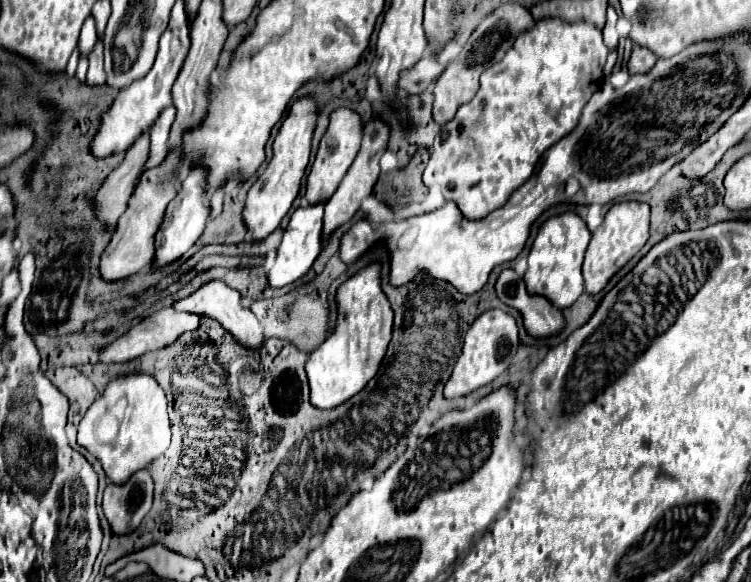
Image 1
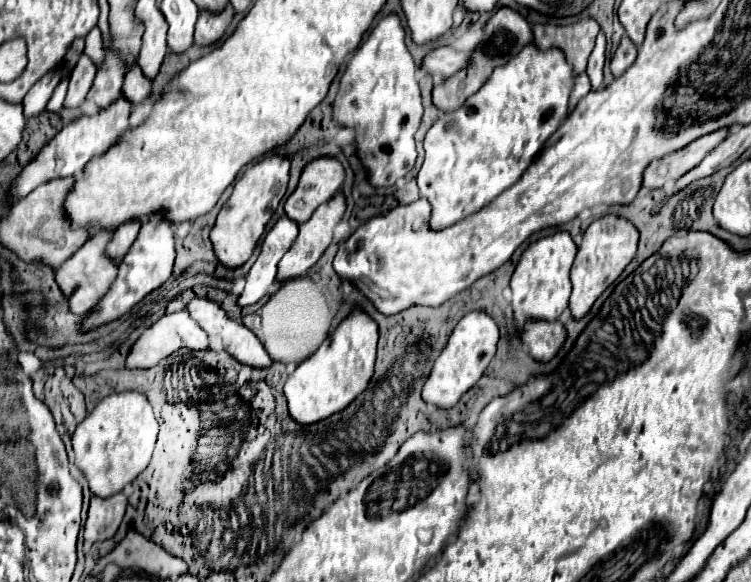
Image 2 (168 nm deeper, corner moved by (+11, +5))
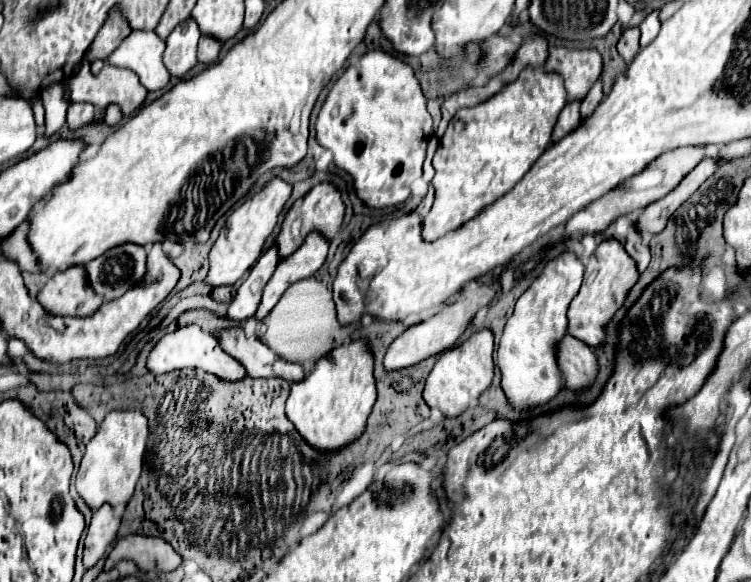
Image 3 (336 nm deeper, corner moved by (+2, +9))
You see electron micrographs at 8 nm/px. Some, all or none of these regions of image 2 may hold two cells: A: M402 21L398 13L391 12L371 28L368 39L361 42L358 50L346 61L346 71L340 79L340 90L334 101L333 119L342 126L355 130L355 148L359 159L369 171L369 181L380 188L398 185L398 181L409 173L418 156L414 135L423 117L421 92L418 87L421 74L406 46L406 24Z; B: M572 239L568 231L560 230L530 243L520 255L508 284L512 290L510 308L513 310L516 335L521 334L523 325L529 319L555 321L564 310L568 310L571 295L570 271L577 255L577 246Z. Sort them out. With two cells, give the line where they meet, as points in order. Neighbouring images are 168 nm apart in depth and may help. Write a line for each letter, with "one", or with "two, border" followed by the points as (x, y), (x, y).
A: one
B: one

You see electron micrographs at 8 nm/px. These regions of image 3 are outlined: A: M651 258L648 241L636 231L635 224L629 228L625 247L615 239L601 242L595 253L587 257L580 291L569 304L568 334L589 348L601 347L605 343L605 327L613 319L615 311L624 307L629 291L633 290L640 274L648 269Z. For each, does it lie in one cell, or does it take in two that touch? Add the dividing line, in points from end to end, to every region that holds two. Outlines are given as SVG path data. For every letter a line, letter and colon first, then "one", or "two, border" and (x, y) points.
A: two, border (625, 247), (624, 250), (634, 262), (636, 271), (639, 274)

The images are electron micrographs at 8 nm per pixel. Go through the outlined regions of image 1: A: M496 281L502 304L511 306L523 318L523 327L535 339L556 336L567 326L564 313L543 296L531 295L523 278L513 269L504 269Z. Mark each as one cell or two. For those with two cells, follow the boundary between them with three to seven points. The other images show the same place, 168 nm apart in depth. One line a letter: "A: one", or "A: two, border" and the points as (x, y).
A: one

